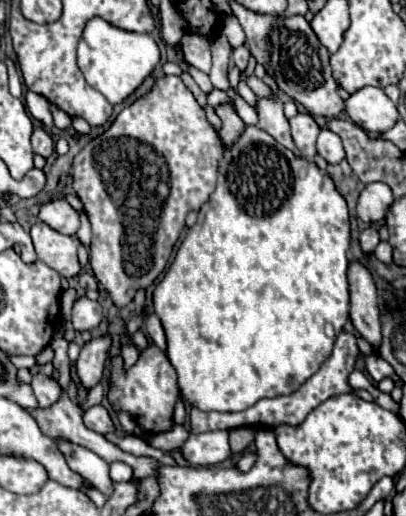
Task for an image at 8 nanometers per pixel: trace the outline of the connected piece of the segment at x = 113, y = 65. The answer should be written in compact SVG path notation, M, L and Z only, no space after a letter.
M92 17L78 43L78 67L90 87L100 91L112 105L122 103L160 61L160 49L148 33L132 33L108 25L102 17Z

